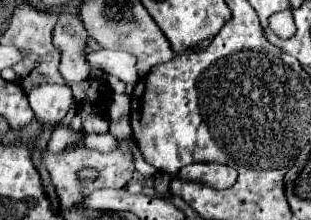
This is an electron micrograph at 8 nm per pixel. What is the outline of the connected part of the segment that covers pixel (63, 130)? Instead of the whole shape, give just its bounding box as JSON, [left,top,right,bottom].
[47,127,83,153]

